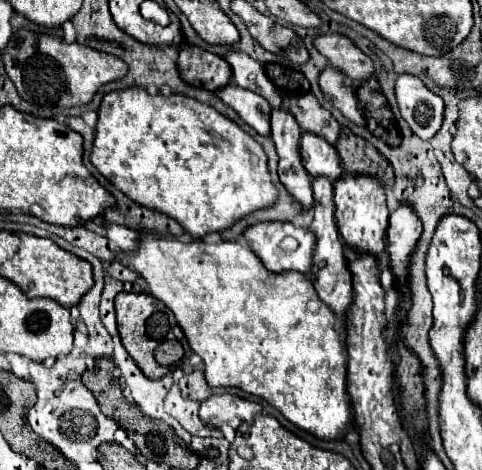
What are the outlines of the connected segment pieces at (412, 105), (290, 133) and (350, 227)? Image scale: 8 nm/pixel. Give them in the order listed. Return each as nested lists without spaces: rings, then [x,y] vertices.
[[[409,74],[397,78],[395,90],[403,120],[421,140],[431,140],[443,122],[443,100]]]
[[[275,108],[271,112],[271,138],[279,154],[279,180],[305,206],[305,210],[309,210],[313,204],[311,176],[301,164],[301,128],[295,124],[291,112],[283,108]]]
[[[343,174],[341,180],[333,182],[333,188],[335,188],[335,222],[337,222],[337,228],[343,234],[345,242],[353,248],[371,252],[377,258],[381,258],[381,254],[385,250],[385,232],[389,226],[389,210],[387,210],[383,186],[369,174]]]

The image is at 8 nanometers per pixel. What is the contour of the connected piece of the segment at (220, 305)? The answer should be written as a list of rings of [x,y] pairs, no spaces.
[[[139,234],[139,248],[135,254],[123,252],[119,256],[119,260],[125,266],[131,266],[133,270],[137,270],[147,284],[151,286],[151,296],[155,296],[157,300],[161,300],[177,318],[179,326],[185,332],[185,338],[191,346],[191,350],[195,354],[199,354],[203,358],[205,364],[205,380],[211,388],[239,388],[247,394],[259,396],[263,400],[267,400],[273,408],[277,408],[293,426],[297,426],[299,430],[305,430],[309,434],[313,434],[319,440],[343,440],[347,430],[353,428],[353,408],[351,408],[351,400],[349,400],[349,392],[347,392],[347,346],[345,346],[345,334],[343,328],[339,326],[337,316],[333,314],[333,310],[323,304],[315,292],[315,286],[311,282],[309,276],[301,274],[301,272],[285,272],[285,274],[275,274],[271,276],[271,272],[263,266],[263,262],[259,260],[259,256],[251,250],[241,246],[239,242],[221,242],[221,244],[205,244],[201,240],[193,242],[193,244],[183,244],[179,240],[171,240],[169,236],[159,236],[159,234]]]

